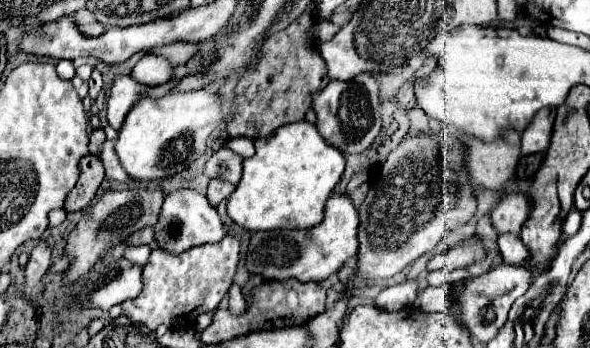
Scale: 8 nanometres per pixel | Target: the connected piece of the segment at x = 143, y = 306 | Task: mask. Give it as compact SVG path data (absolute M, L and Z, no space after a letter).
M225 235L219 243L205 243L181 255L169 255L161 249L151 253L149 263L143 267L143 291L139 297L125 301L123 315L139 325L155 331L159 325L167 327L193 327L201 313L213 313L223 295L231 287L239 261L239 241Z

